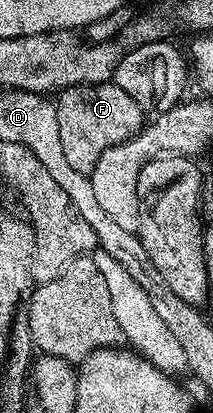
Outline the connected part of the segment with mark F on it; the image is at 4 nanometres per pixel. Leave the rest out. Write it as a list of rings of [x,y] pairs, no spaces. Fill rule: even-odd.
[[[112,81],[66,87],[56,96],[55,102],[63,154],[76,171],[88,176],[93,172],[95,161],[99,161],[105,150],[135,137],[147,122],[146,108],[140,107],[131,98],[131,93],[123,93],[123,89],[119,89],[119,85]]]

